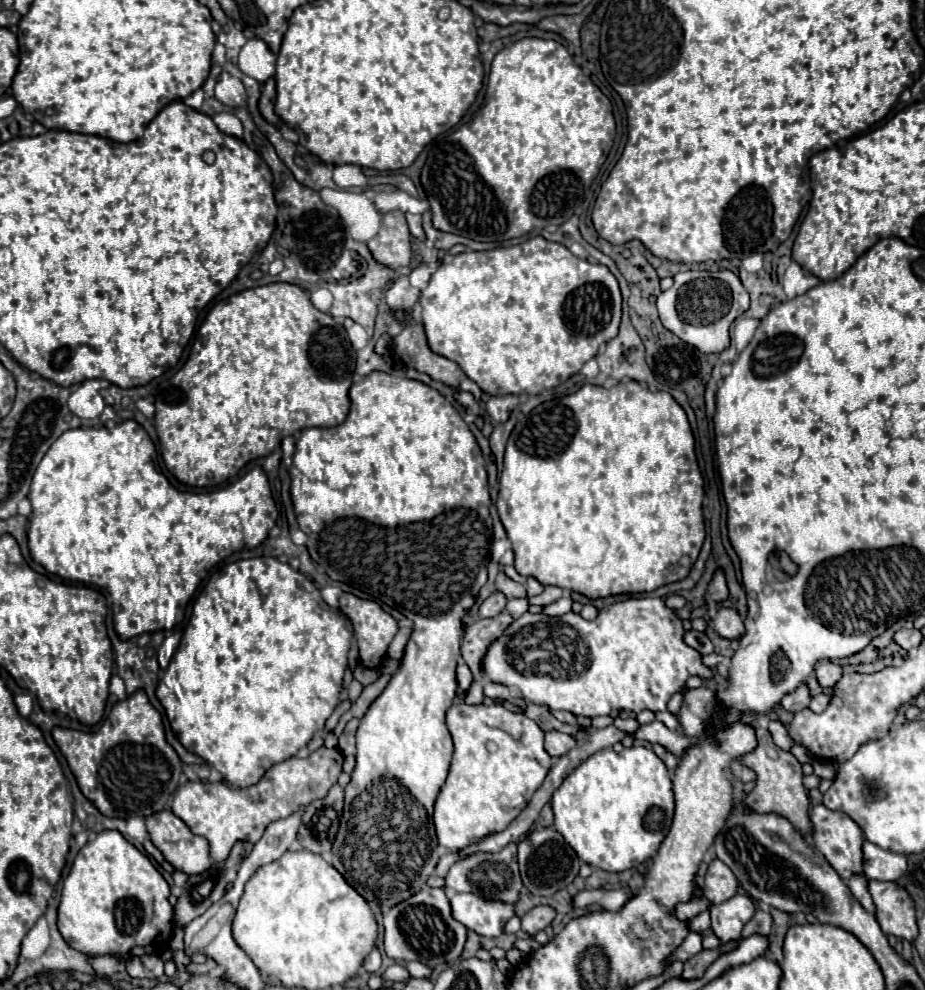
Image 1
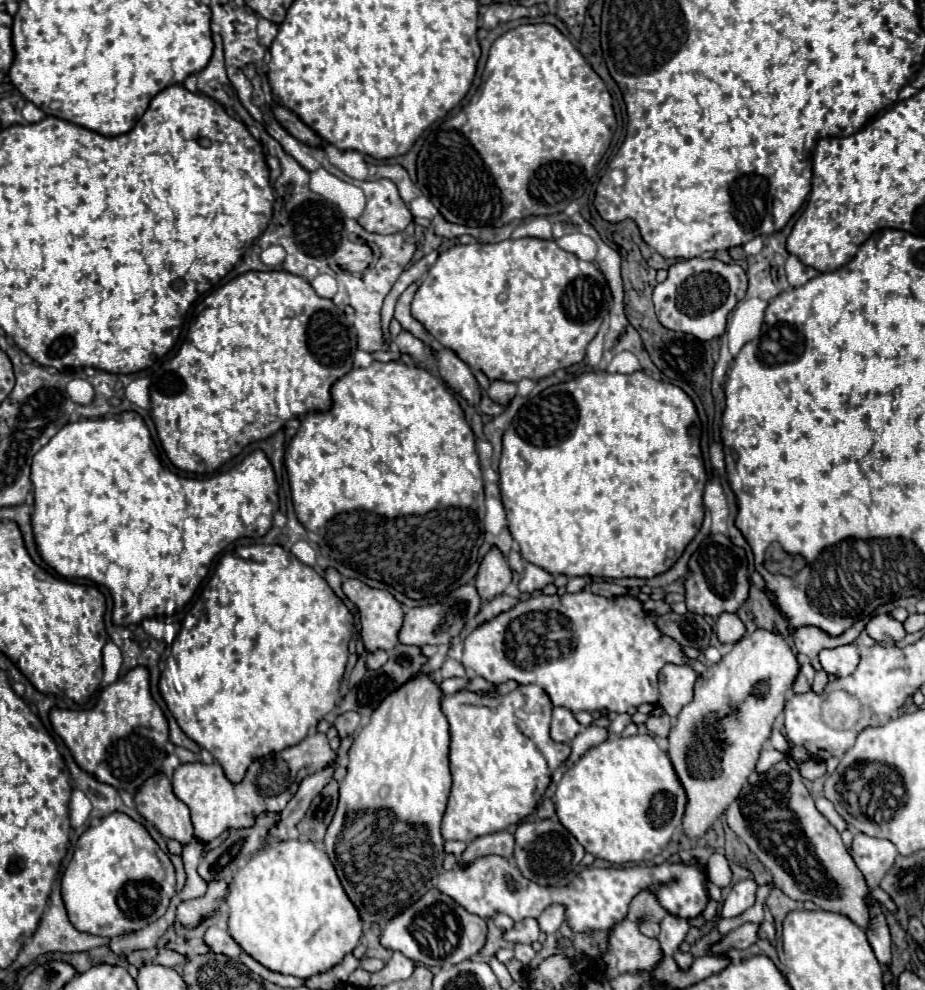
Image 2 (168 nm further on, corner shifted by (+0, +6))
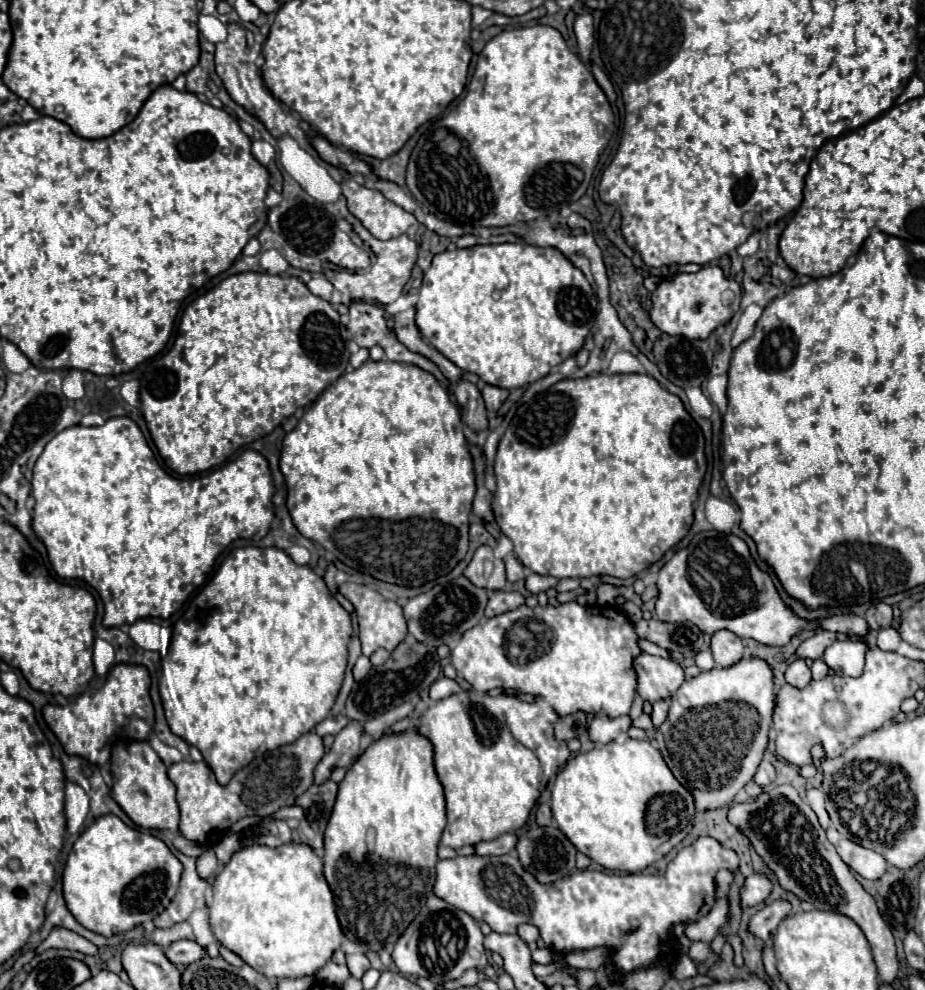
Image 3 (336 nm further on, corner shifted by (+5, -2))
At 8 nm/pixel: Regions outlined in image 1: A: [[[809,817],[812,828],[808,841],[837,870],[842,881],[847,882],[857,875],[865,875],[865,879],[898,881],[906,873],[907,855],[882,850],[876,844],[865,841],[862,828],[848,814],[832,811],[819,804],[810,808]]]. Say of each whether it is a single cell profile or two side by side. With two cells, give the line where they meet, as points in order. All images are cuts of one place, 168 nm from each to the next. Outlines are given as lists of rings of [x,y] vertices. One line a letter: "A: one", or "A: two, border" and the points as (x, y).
A: two, border (865, 841), (862, 844), (863, 870), (865, 874)

